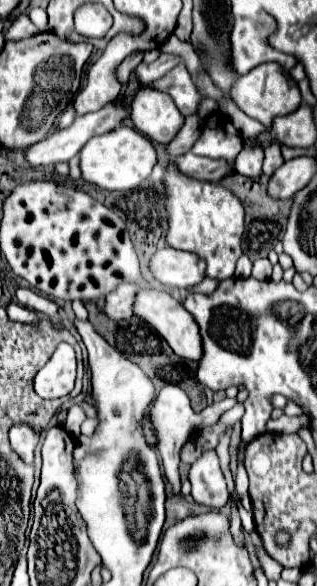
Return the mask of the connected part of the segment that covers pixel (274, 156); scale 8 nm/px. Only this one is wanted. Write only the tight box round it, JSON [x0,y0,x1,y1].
[263,144,283,176]

